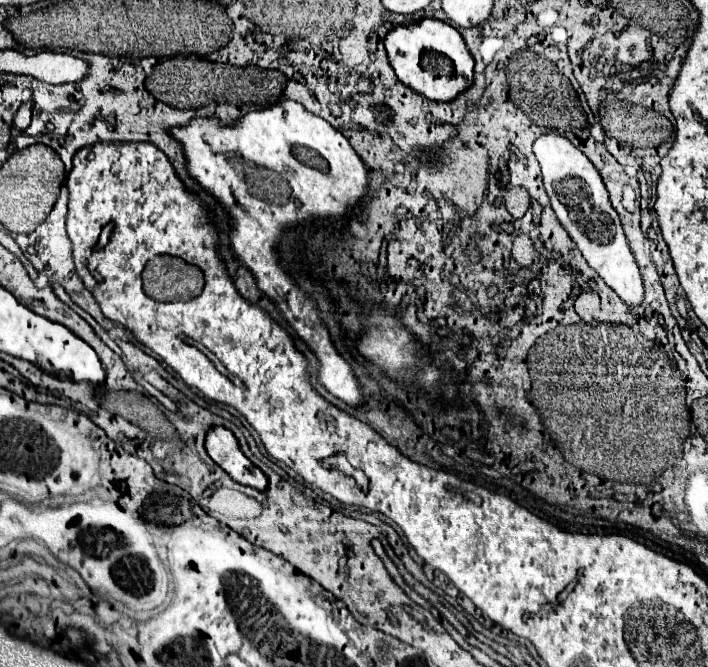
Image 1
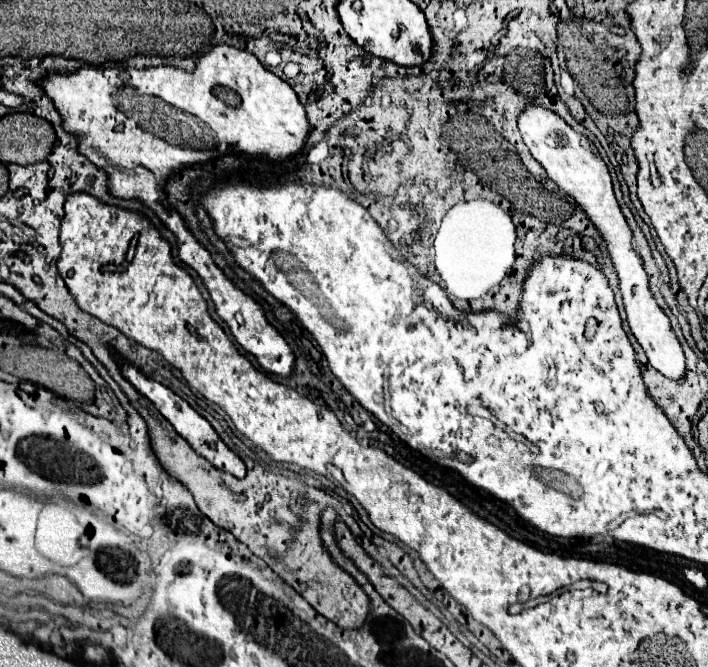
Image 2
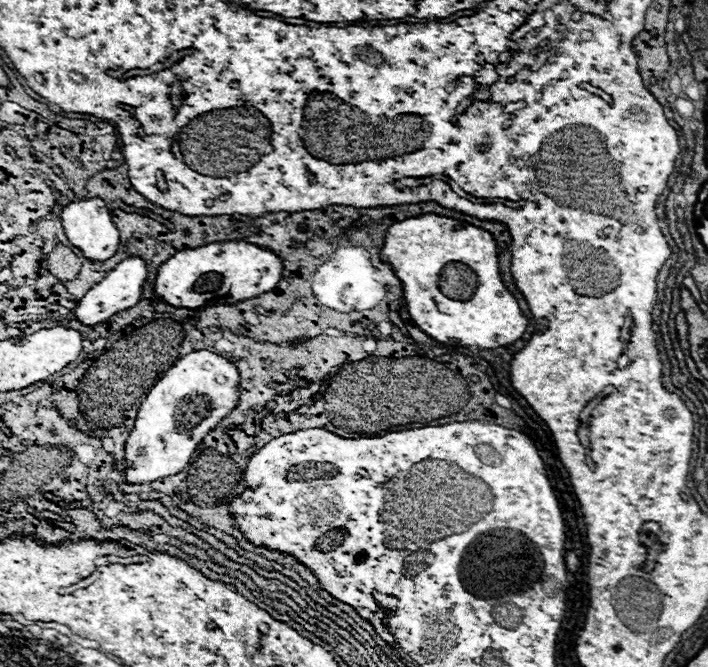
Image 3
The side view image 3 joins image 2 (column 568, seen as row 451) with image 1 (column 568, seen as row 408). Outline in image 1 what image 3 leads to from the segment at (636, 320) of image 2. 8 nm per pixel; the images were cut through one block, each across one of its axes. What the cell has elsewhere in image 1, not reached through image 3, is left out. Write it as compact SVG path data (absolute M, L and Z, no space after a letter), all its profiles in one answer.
M542 134L534 142L534 154L540 162L544 188L550 196L552 208L560 224L568 230L586 262L600 274L600 278L624 300L626 306L640 306L644 300L644 284L638 264L632 256L620 218L608 200L608 190L596 166L564 136Z

